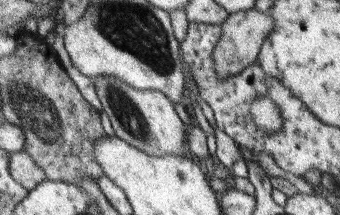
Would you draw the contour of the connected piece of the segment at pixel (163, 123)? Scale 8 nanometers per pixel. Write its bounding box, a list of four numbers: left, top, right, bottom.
[94,75,187,155]

